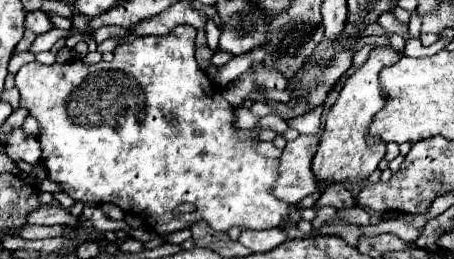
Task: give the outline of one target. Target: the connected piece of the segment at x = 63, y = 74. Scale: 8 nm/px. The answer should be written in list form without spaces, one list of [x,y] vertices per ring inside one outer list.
[[[178,25],[172,29],[168,35],[158,35],[158,37],[138,37],[130,43],[122,43],[114,51],[114,59],[110,63],[100,61],[96,65],[84,65],[82,61],[72,61],[64,65],[40,65],[38,61],[26,63],[18,73],[16,73],[16,87],[20,89],[20,105],[30,109],[30,115],[36,117],[42,125],[42,135],[40,145],[42,145],[42,163],[48,171],[48,179],[58,183],[64,193],[68,193],[74,201],[82,203],[92,203],[92,205],[102,205],[102,203],[114,203],[122,211],[152,219],[152,229],[166,237],[174,231],[190,229],[198,221],[210,223],[214,231],[228,231],[234,225],[240,225],[242,229],[272,229],[280,227],[282,219],[290,219],[294,223],[300,221],[300,211],[296,205],[286,205],[278,201],[274,195],[270,195],[270,185],[278,179],[278,159],[264,159],[254,151],[254,145],[258,139],[238,139],[236,137],[236,109],[222,97],[220,89],[206,77],[206,73],[198,67],[194,51],[196,51],[196,29],[190,25]]]

